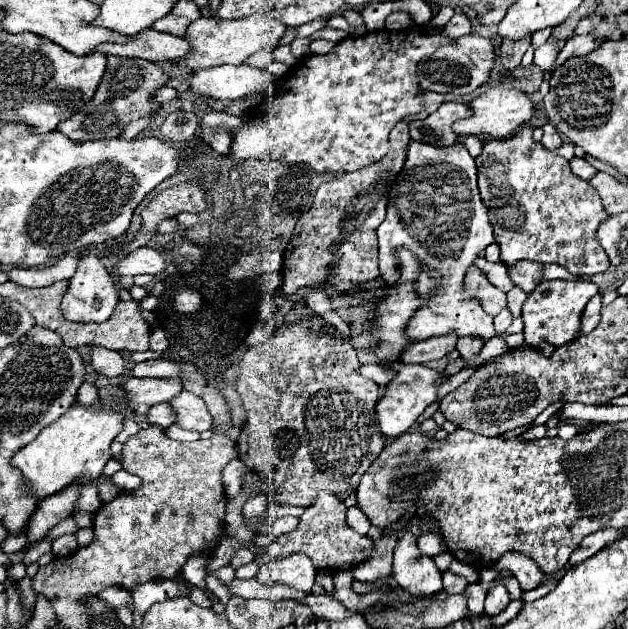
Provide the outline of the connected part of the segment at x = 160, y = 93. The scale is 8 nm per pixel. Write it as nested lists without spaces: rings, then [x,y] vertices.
[[[165,86],[164,88],[159,89],[153,95],[153,100],[159,104],[164,104],[174,99],[175,97],[178,97],[178,92],[172,87]]]

